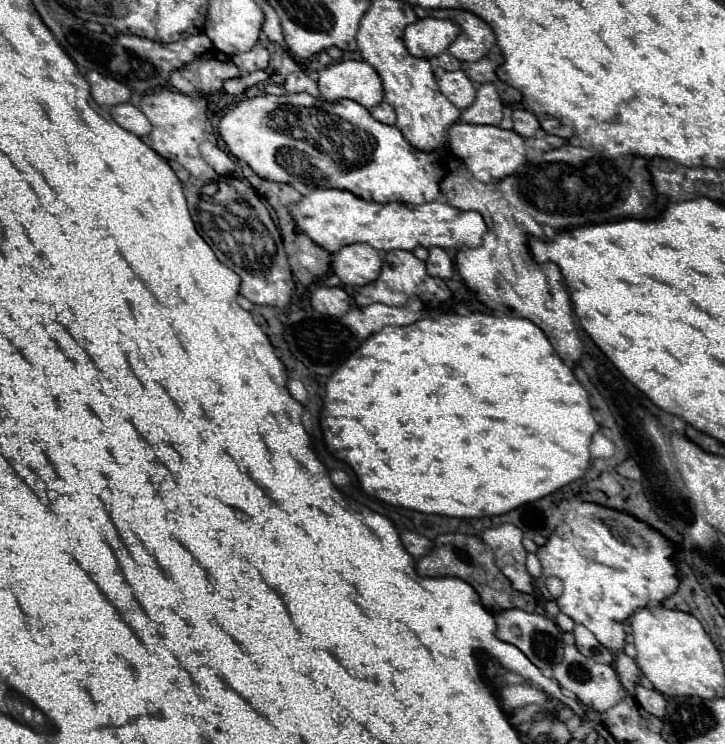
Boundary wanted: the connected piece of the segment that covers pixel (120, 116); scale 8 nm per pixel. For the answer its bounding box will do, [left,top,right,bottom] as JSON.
[109,103,151,135]

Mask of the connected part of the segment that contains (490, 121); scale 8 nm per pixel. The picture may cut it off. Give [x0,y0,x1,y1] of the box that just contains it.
[461,83,503,125]

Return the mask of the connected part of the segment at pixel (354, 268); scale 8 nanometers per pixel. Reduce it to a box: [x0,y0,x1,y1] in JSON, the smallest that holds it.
[332,243,381,285]

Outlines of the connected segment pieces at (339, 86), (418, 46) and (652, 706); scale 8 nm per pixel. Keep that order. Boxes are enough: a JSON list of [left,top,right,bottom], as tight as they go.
[[319,59,383,109],[405,17,459,57],[637,685,667,717]]

